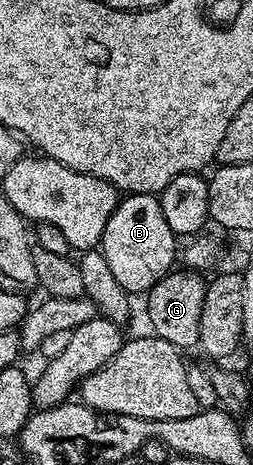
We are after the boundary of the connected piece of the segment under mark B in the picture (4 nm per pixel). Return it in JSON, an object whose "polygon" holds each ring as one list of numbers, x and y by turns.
{"polygon":[[127,194,119,198,112,217,108,217,108,225,104,225,100,250,116,281,120,281,131,296,138,297,152,290,156,281,164,278,175,266,174,254,180,251,178,243,172,229,168,229,168,220,164,218,164,209,160,209,158,195]]}

